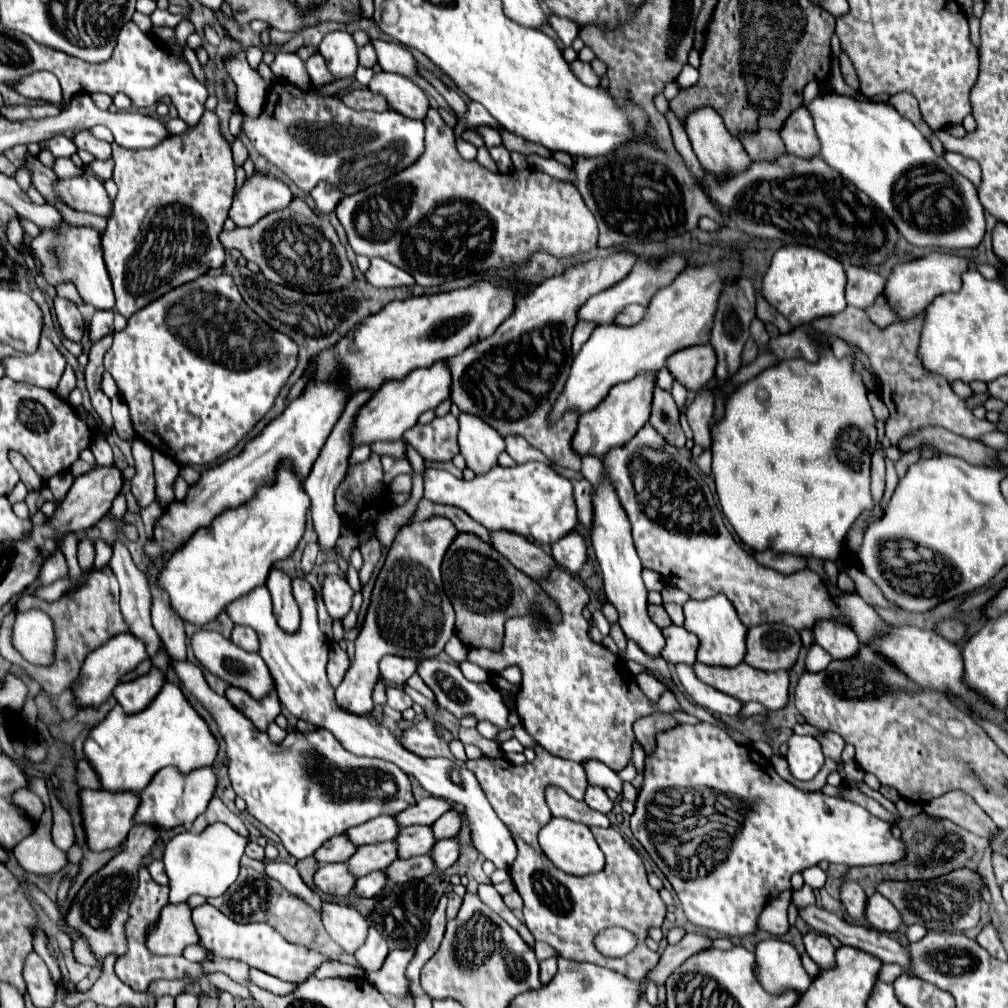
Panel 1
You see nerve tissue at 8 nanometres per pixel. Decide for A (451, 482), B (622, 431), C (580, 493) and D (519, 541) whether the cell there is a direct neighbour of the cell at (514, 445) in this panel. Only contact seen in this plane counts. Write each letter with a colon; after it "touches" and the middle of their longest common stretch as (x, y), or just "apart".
A: touches (537, 461)
B: apart
C: apart
D: apart

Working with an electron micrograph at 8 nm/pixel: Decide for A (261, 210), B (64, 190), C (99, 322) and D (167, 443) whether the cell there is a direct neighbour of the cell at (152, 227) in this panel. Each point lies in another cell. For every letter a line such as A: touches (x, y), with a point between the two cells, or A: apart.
A: touches (229, 206)
B: touches (111, 209)
C: touches (113, 321)
D: touches (158, 298)

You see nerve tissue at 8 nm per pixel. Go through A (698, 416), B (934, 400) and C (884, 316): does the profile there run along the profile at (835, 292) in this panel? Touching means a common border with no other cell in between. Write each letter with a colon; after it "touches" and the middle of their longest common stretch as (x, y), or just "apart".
A: apart
B: touches (828, 315)
C: apart

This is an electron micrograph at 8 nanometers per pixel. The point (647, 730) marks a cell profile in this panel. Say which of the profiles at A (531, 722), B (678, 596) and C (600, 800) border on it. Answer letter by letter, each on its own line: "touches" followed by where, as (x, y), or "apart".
A: touches (647, 715)
B: apart
C: apart

